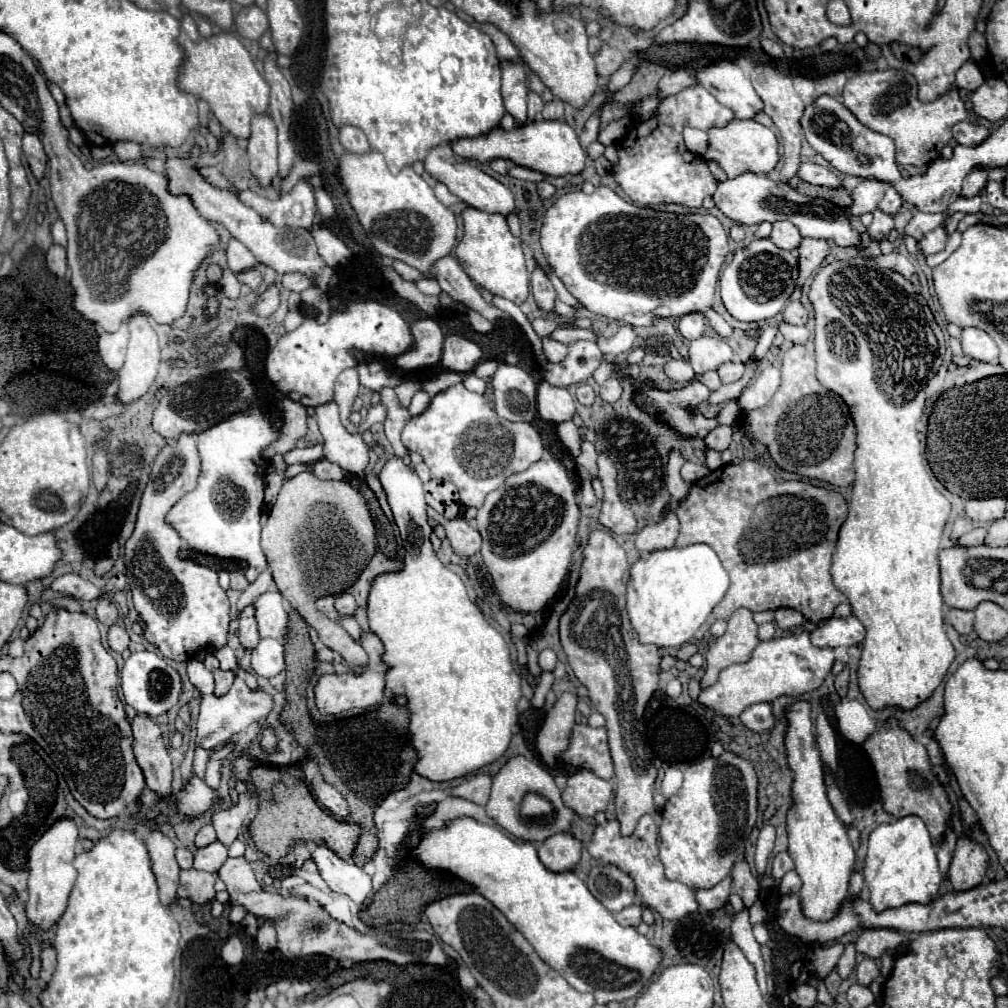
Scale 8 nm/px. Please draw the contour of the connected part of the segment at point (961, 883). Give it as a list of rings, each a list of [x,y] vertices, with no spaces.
[[[969,837],[957,839],[957,847],[947,871],[955,891],[967,891],[977,887],[987,867],[989,867],[989,855],[977,841]]]

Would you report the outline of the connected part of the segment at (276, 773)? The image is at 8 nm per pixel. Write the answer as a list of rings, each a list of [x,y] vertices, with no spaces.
[[[255,767],[251,771],[251,779],[259,793],[259,811],[257,811],[257,817],[249,825],[249,831],[261,853],[275,859],[285,857],[295,845],[291,841],[299,839],[301,843],[313,841],[315,845],[325,845],[331,851],[335,851],[335,855],[339,855],[341,859],[347,859],[347,861],[351,859],[355,843],[361,835],[359,825],[343,823],[327,815],[315,803],[307,785],[287,771],[281,771],[277,767]]]

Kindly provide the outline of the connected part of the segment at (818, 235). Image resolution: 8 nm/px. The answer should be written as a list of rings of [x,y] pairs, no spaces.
[[[743,173],[735,179],[727,179],[717,185],[717,191],[713,195],[715,205],[733,221],[741,225],[759,225],[763,221],[775,223],[775,221],[789,221],[799,227],[799,233],[803,237],[811,239],[829,239],[837,243],[839,247],[855,247],[861,251],[861,233],[851,225],[849,217],[845,215],[845,209],[839,205],[827,201],[827,199],[813,199],[797,193],[787,183],[779,183],[769,179],[767,175],[755,175],[755,173]]]

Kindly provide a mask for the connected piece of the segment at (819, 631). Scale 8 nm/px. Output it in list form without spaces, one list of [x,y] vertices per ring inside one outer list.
[[[855,615],[845,619],[831,617],[811,633],[811,641],[817,647],[831,647],[831,649],[859,645],[863,637],[865,637],[865,627]]]

